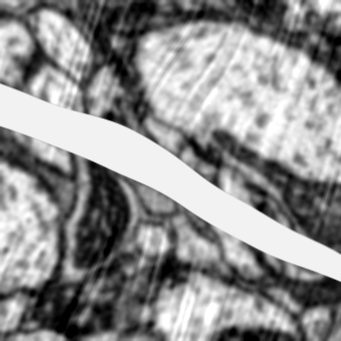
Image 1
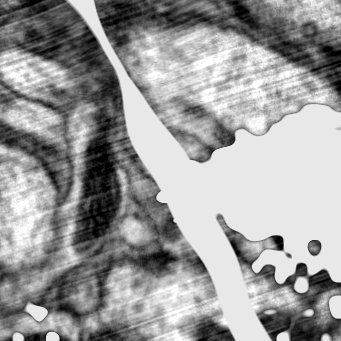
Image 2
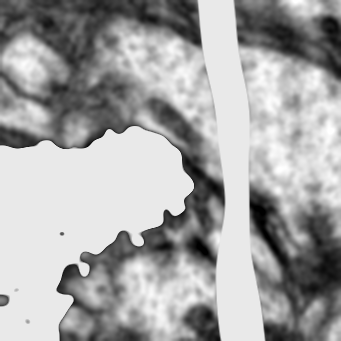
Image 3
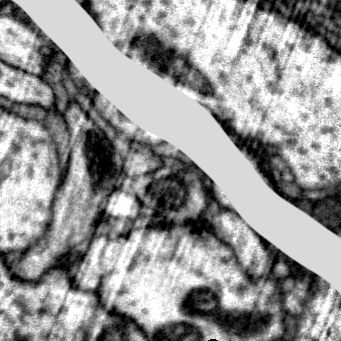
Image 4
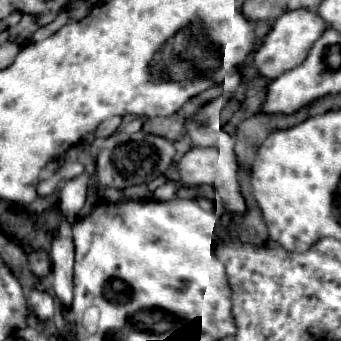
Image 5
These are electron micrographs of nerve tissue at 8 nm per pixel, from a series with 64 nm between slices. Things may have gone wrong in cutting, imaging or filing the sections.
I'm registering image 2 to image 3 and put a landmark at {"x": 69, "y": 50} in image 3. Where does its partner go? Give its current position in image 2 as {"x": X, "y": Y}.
{"x": 62, "y": 55}

